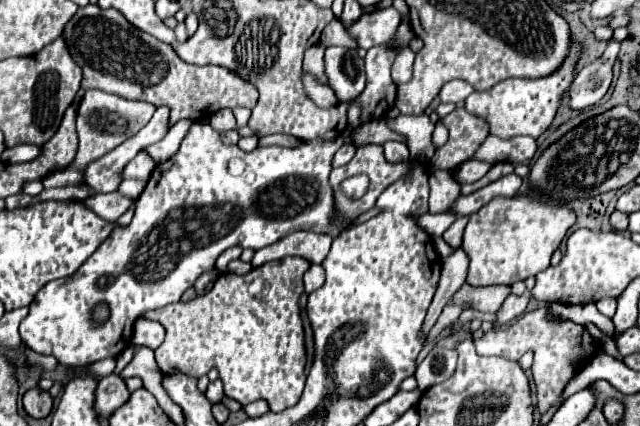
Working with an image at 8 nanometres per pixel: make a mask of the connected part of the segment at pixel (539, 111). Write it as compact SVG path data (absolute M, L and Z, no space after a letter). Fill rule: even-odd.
M572 37L568 55L564 59L564 63L550 73L548 77L540 77L540 79L506 79L498 85L494 85L488 91L474 91L468 99L466 99L466 111L486 119L490 123L490 131L492 135L498 135L502 139L512 139L518 135L530 135L532 139L538 139L554 121L554 115L560 107L562 95L566 93L566 89L570 87L572 79L574 79L574 69L576 69L576 61L580 59L584 51L584 45L576 43Z

